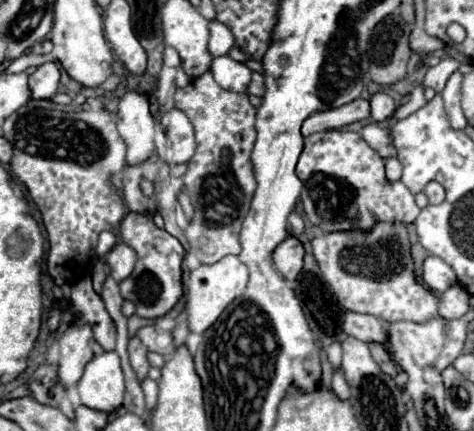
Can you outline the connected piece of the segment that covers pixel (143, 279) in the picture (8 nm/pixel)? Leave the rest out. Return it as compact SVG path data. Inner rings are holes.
M128 213L120 223L120 235L126 245L138 253L138 263L130 277L120 283L120 293L124 299L136 305L136 313L146 319L156 319L168 313L182 295L182 259L184 249L178 239L174 239L164 229L158 229L148 215Z

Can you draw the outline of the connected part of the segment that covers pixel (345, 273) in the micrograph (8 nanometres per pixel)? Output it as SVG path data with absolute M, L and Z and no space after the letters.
M376 223L372 231L334 231L312 239L314 257L326 283L348 311L368 313L384 321L426 323L434 319L438 295L418 283L410 255L406 223Z

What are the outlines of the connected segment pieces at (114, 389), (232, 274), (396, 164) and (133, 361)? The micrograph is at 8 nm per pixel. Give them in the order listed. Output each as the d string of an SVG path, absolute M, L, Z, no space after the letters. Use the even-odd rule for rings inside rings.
M110 351L94 357L78 383L82 405L110 413L122 405L124 375L120 369L120 357Z
M226 255L224 259L212 265L200 265L196 271L192 271L188 277L188 299L186 299L190 331L192 333L206 331L228 307L228 303L232 303L238 295L244 293L246 283L248 283L248 267L236 255Z
M396 157L386 159L386 179L392 183L392 181L398 181L400 175L402 175L402 163Z
M132 337L130 345L128 345L128 353L130 353L130 365L138 373L138 379L144 379L150 369L148 359L146 359L148 347L144 347L144 343L140 343L138 337Z

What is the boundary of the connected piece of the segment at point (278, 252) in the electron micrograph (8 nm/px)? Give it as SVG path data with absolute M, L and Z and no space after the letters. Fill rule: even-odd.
M286 237L276 249L274 249L274 267L276 271L288 279L294 281L302 269L302 257L304 257L304 247L296 237Z

